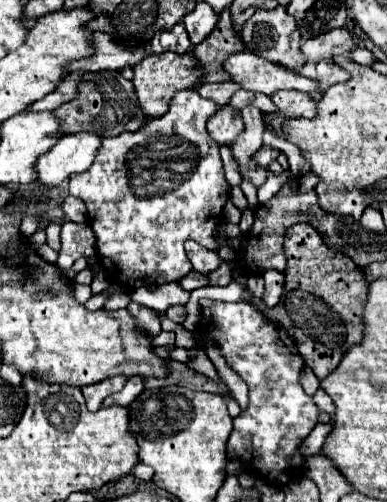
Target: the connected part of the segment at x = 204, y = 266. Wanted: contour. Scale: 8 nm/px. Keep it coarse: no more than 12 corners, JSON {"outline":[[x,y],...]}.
{"outline":[[187,240],[189,262],[195,272],[217,270],[221,258],[217,252]]}

